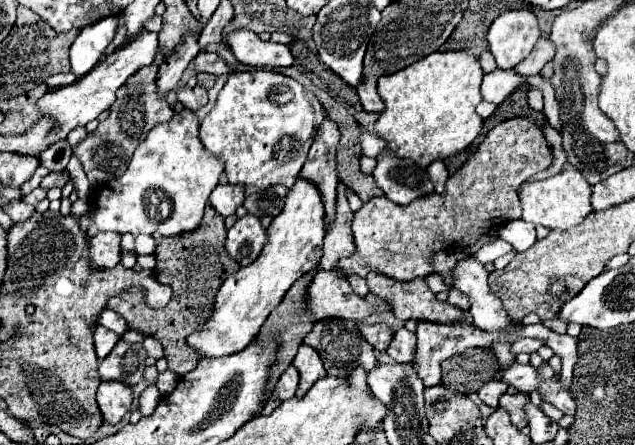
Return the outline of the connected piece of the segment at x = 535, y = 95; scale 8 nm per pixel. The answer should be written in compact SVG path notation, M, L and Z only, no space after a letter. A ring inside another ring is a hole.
M530 88L527 93L528 104L534 111L543 110L543 96L539 89Z

